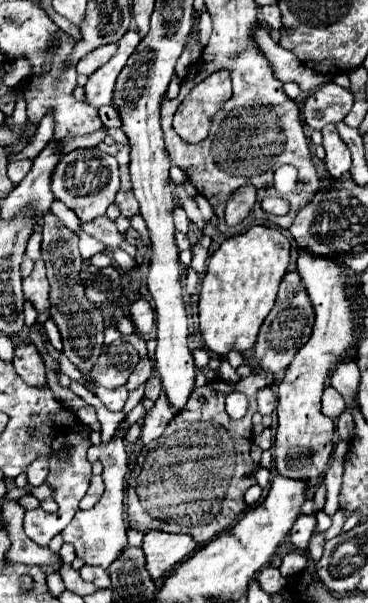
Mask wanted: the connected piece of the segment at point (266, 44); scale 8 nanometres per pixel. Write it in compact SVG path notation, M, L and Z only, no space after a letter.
M261 19L255 23L255 29L251 29L251 37L253 37L253 41L259 43L261 53L267 57L267 61L273 67L275 77L281 83L295 83L295 85L299 85L301 91L309 93L309 91L333 81L333 75L323 75L323 73L315 73L313 69L307 69L291 51L277 45L271 39L269 31L263 27Z

